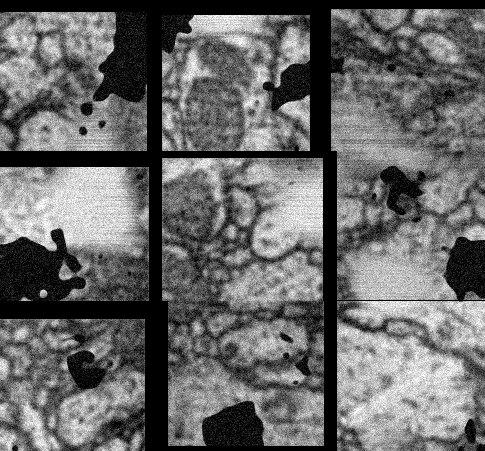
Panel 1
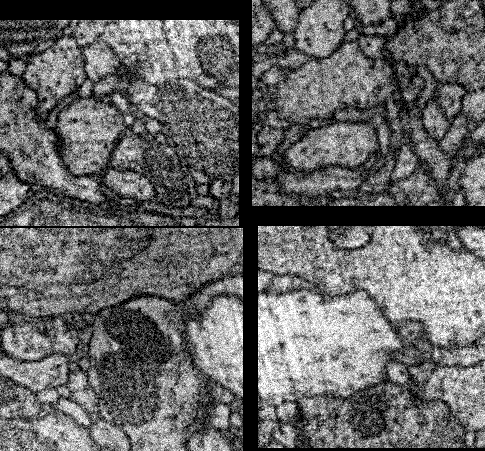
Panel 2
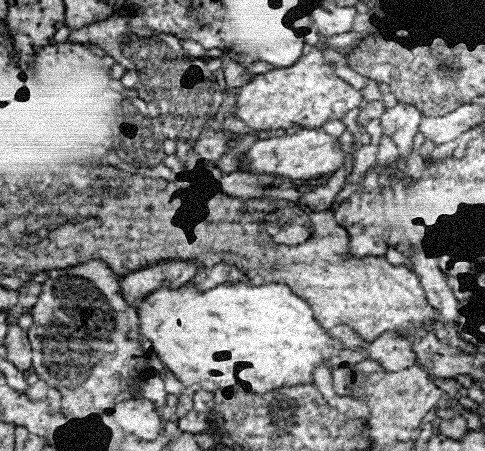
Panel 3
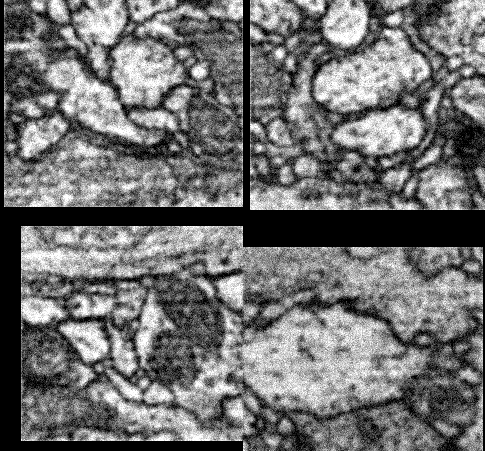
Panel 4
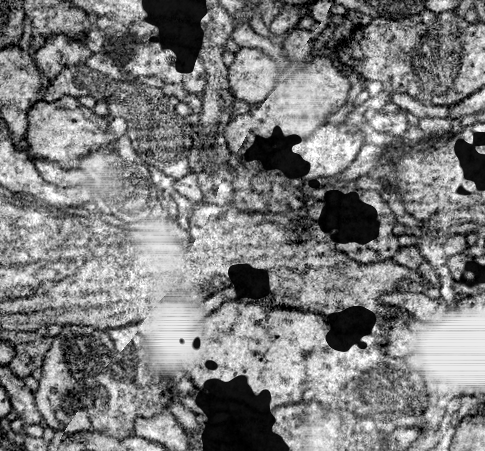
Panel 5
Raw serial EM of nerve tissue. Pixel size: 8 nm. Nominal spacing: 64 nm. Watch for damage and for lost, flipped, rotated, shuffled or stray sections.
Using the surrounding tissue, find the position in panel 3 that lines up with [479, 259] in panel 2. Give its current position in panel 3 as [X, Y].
[412, 267]

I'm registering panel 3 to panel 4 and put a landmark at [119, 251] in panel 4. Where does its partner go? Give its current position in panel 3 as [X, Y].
[21, 245]

